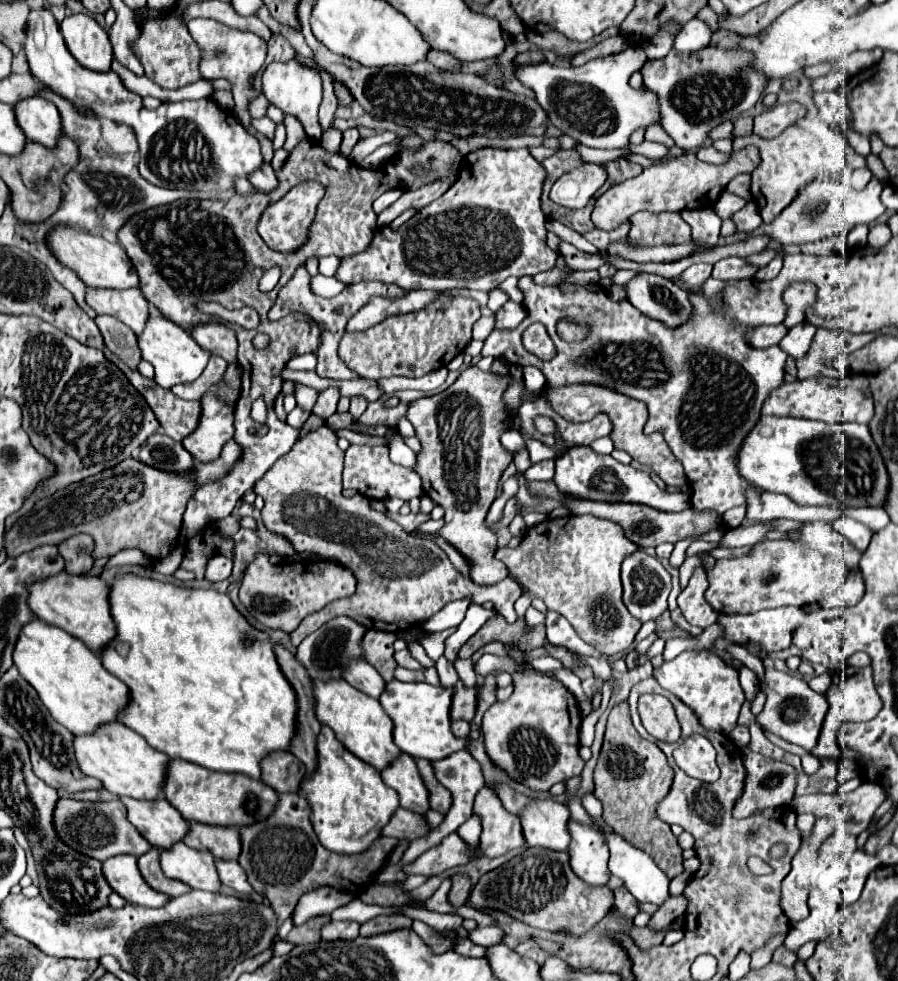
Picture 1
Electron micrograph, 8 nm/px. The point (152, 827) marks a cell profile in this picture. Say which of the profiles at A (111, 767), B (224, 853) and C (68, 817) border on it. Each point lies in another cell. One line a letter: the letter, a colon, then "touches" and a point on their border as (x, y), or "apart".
A: touches (141, 799)
B: touches (187, 833)
C: touches (132, 823)

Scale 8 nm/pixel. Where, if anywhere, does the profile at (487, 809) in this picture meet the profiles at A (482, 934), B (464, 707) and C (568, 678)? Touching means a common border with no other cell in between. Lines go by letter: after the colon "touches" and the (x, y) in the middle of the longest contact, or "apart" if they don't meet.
A: apart
B: apart
C: apart

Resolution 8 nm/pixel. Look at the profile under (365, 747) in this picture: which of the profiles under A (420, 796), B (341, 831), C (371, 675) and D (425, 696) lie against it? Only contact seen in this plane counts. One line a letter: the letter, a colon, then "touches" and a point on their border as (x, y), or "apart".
A: touches (391, 763)
B: touches (348, 749)
C: touches (359, 689)
D: touches (392, 723)

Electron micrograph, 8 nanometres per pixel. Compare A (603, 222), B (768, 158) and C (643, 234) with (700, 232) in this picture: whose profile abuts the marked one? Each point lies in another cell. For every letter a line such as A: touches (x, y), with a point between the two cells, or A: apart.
A: touches (696, 208)
B: apart
C: touches (687, 224)

